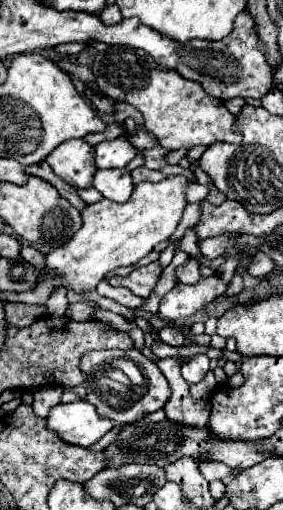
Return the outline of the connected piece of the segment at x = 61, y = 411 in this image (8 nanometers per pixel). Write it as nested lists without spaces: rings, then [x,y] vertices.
[[[87,401],[55,405],[49,411],[45,425],[47,429],[55,431],[61,441],[79,447],[93,445],[107,431],[113,429],[113,423],[109,419],[99,417],[95,407],[91,407],[91,403]]]

